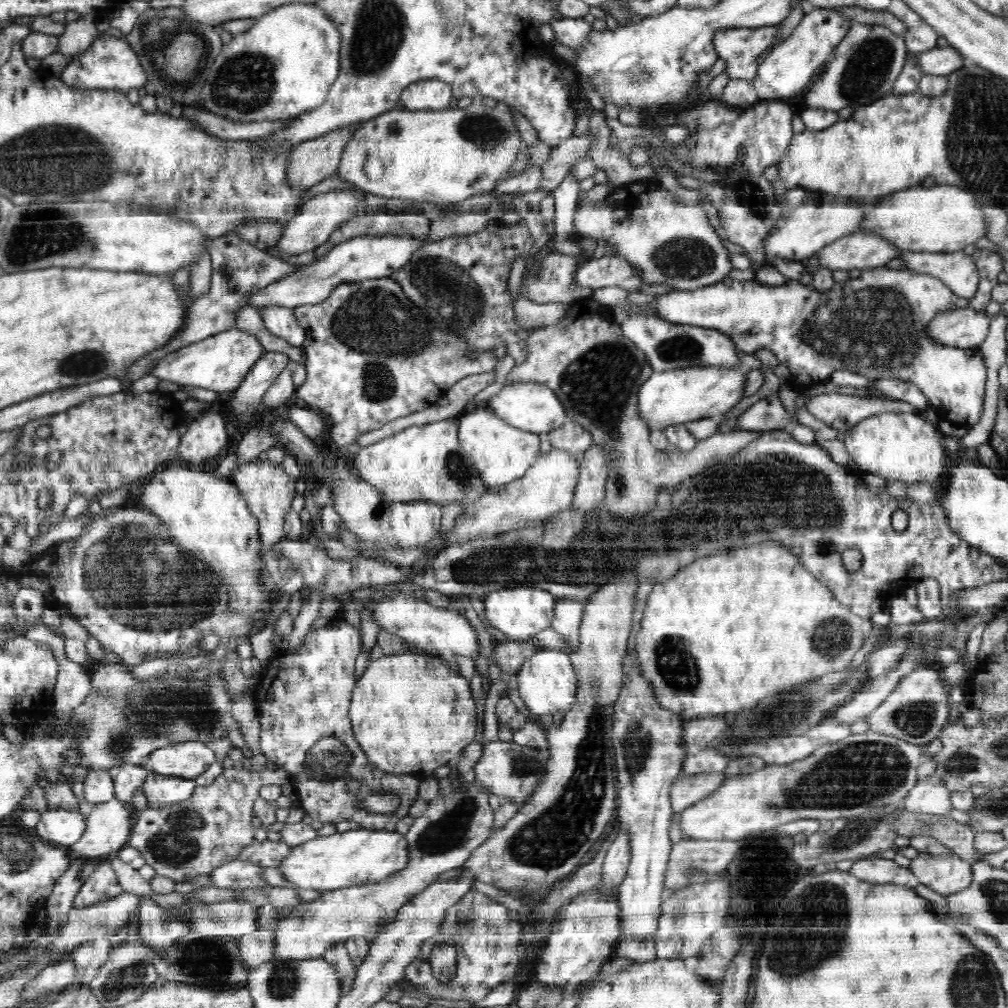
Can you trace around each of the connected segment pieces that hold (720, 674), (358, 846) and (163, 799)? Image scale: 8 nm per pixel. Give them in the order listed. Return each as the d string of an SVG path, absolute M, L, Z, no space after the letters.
M758 544L758 546L740 548L740 550L730 550L728 554L716 554L716 556L697 559L695 562L680 568L675 576L656 584L647 598L640 631L634 638L634 644L637 644L636 651L637 656L640 656L642 675L649 678L653 684L658 702L662 704L662 707L680 713L685 721L691 721L692 719L704 718L704 716L754 708L760 698L774 696L782 690L792 688L794 684L802 686L802 684L810 683L831 672L843 671L850 666L854 654L860 650L874 627L870 619L856 616L846 606L843 606L834 597L834 594L809 572L788 548L778 546L778 544Z
M366 828L322 836L292 847L290 854L279 864L278 870L297 890L332 891L380 883L400 874L410 863L409 843L405 838L397 831L370 831Z
M149 771L142 783L142 792L146 796L148 806L160 808L181 803L189 799L196 790L194 778L164 776Z

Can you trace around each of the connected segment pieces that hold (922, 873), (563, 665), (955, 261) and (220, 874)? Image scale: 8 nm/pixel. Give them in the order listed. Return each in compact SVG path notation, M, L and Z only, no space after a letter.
M919 851L909 869L920 883L944 896L960 892L972 882L972 865L954 853L936 856Z
M539 648L532 653L530 657L522 662L522 668L515 674L515 688L519 690L520 699L527 706L530 712L537 716L542 714L556 714L556 712L567 712L570 706L574 704L577 696L577 672L574 670L570 655L558 650Z
M962 250L958 252L907 252L900 256L907 268L943 280L956 296L971 297L977 291L980 279L978 261Z
M235 858L212 872L212 884L230 890L265 887L269 884L262 879L263 867Z

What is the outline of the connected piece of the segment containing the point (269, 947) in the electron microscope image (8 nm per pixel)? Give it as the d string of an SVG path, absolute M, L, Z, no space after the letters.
M256 928L238 938L242 963L250 968L270 962L273 958L273 932Z

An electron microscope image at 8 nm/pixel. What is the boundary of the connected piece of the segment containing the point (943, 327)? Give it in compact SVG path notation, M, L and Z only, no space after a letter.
M956 308L936 314L926 333L932 341L958 349L979 348L988 336L991 315L985 311Z

